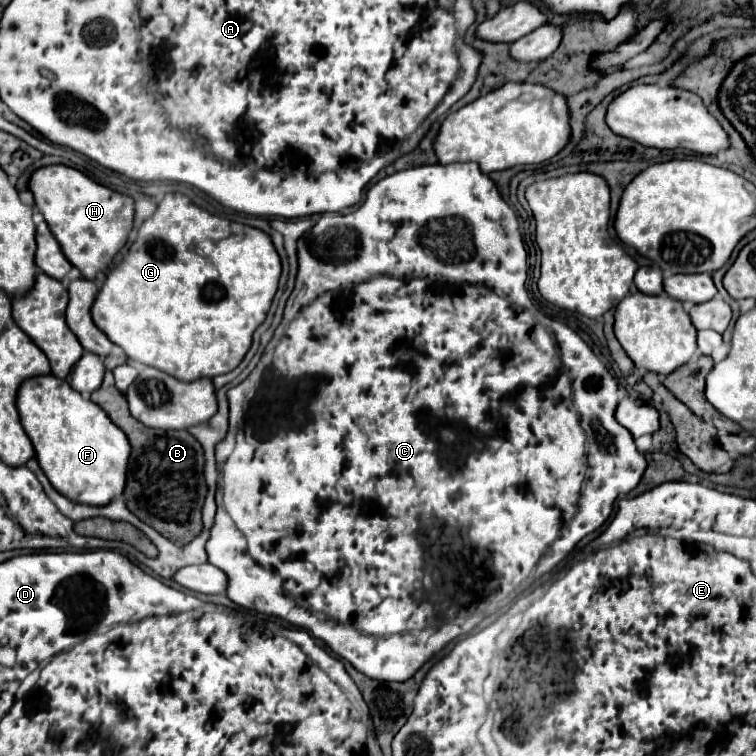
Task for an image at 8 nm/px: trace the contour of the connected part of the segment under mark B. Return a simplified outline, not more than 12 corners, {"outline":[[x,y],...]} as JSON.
{"outline":[[111,372],[91,394],[129,438],[127,508],[175,544],[201,530],[201,444],[151,430]]}

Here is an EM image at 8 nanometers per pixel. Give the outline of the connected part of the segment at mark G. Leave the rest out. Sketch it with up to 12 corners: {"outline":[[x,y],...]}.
{"outline":[[171,192],[91,306],[185,382],[237,368],[281,276],[265,232]]}

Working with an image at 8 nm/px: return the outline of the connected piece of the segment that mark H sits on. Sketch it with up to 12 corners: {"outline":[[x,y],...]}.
{"outline":[[69,166],[29,180],[63,254],[93,280],[125,246],[133,198]]}

